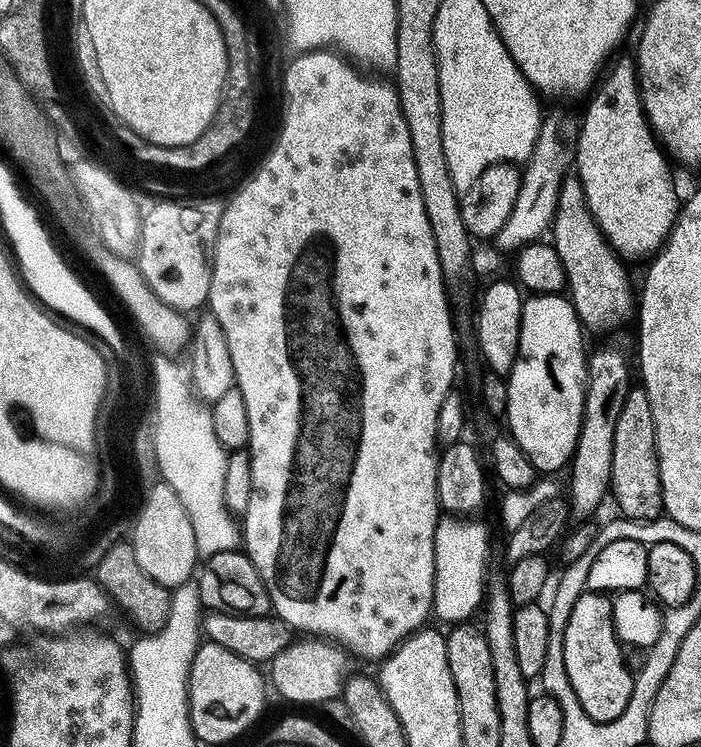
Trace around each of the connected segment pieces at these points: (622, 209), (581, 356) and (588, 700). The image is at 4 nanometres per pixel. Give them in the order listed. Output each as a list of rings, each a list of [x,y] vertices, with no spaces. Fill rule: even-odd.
[[[631,59],[620,60],[612,69],[610,68],[599,77],[598,83],[591,89],[587,97],[588,105],[584,108],[584,116],[582,112],[579,117],[574,172],[580,179],[582,190],[585,191],[586,206],[589,207],[594,222],[600,227],[600,232],[616,255],[620,258],[627,258],[626,256],[648,258],[659,252],[668,235],[672,233],[672,225],[676,223],[678,215],[676,184],[672,181],[671,170],[668,169],[669,157],[658,143],[647,118],[644,117],[635,63]]]
[[[532,294],[524,301],[522,326],[520,327],[520,349],[512,371],[508,373],[508,420],[507,431],[537,473],[556,472],[572,459],[578,434],[582,426],[584,409],[584,386],[588,382],[588,361],[584,352],[585,329],[576,316],[569,297],[564,294]]]
[[[585,590],[563,630],[563,665],[583,712],[596,724],[605,724],[620,717],[633,694],[635,675],[629,670],[613,624],[613,601],[601,591]]]

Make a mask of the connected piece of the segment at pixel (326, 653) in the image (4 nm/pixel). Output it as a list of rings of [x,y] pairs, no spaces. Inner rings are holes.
[[[296,638],[270,661],[270,684],[272,680],[273,686],[296,704],[324,704],[341,695],[350,672],[348,660],[349,653],[335,642],[324,638]]]

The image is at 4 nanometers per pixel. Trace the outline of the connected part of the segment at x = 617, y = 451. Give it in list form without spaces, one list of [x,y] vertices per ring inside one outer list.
[[[643,385],[629,387],[623,400],[622,411],[614,426],[614,451],[611,462],[610,494],[621,517],[629,520],[657,520],[663,515],[664,499],[661,494],[661,474],[656,450],[656,431],[649,396]]]

